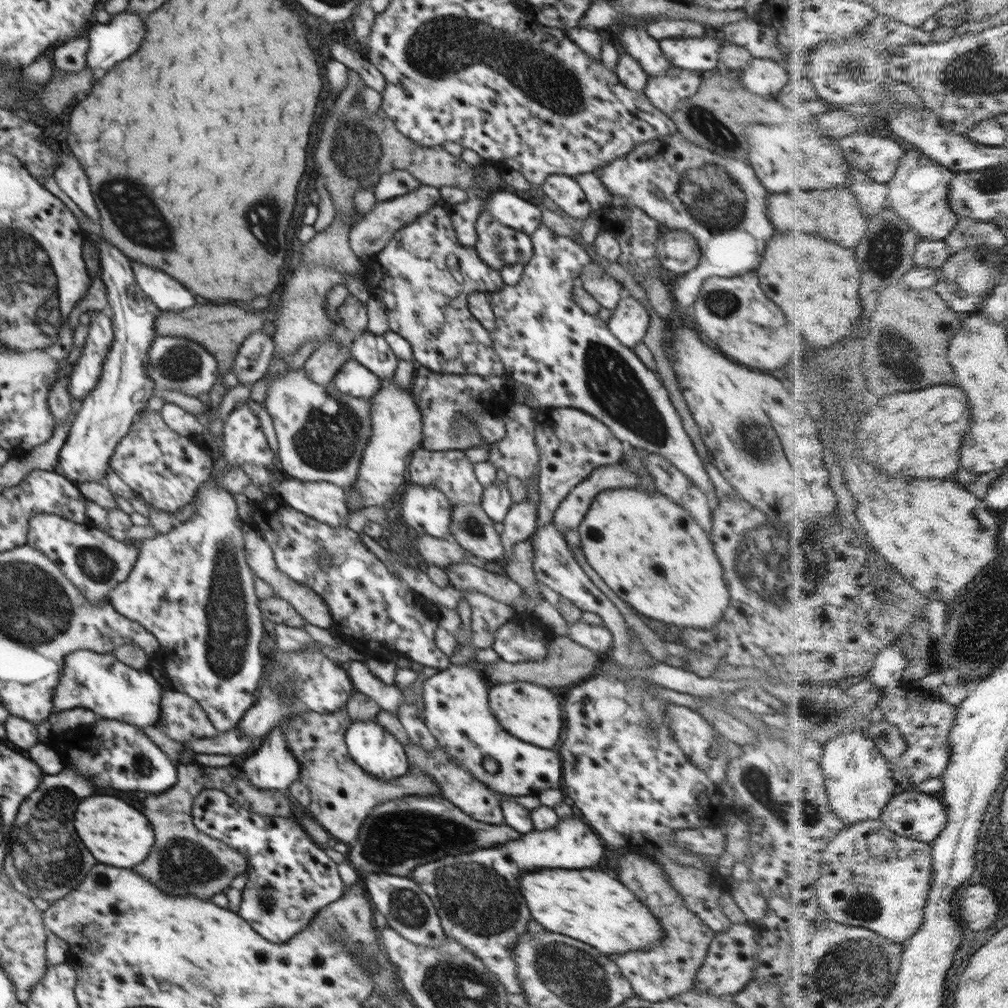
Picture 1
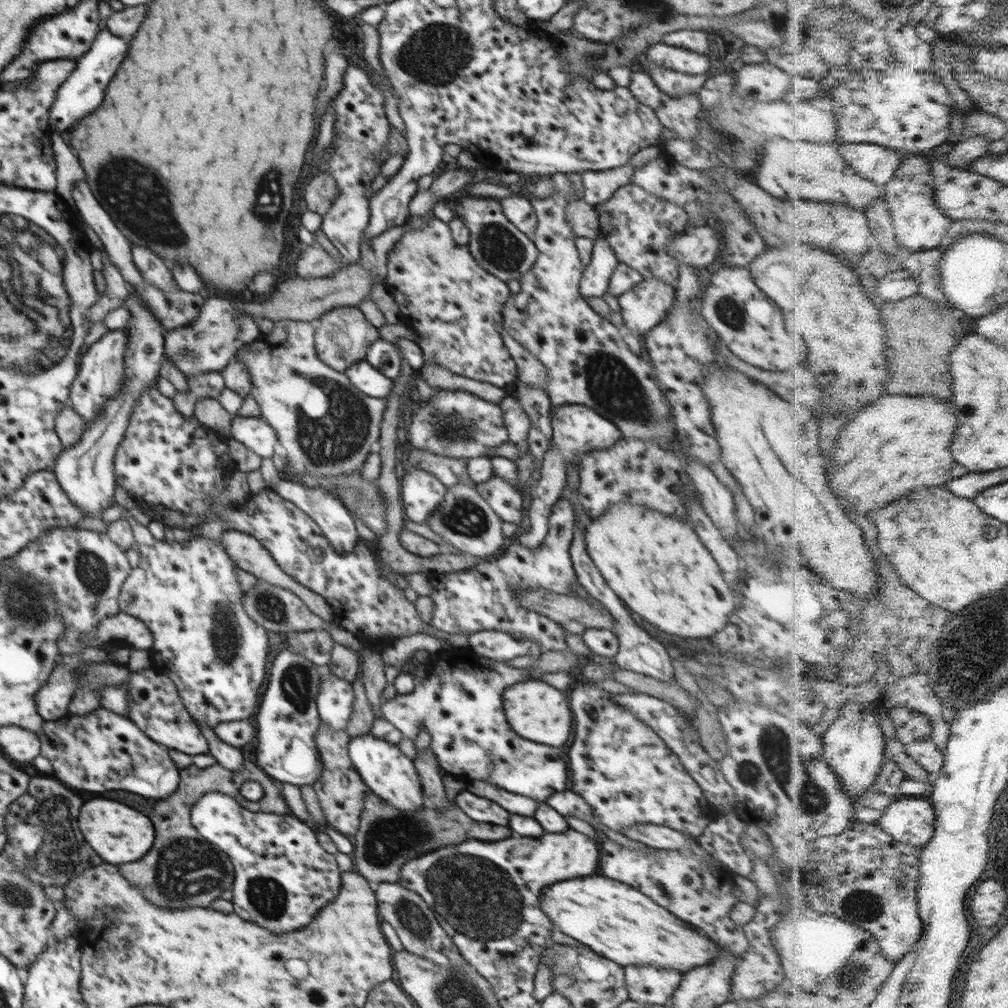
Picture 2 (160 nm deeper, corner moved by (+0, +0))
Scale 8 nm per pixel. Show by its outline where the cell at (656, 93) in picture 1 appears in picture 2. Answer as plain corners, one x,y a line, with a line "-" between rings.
697,92
684,96
665,96
661,108
655,115
668,130
673,131
676,139
694,141
699,138
699,115
702,112

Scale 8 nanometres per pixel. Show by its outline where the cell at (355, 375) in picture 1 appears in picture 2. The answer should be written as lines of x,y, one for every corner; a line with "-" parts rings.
366,360
349,366
344,374
350,379
352,385
374,398
384,398
394,385
393,379
384,376

